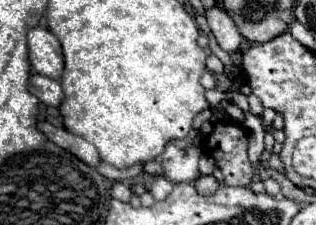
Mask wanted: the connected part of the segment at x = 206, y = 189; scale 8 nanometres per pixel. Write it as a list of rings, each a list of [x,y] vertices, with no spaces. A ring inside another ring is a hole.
[[[213,175],[199,177],[199,179],[195,179],[195,181],[193,181],[193,185],[195,185],[195,189],[197,189],[197,193],[199,193],[199,195],[213,195],[213,193],[215,193],[215,189],[219,187],[219,183],[215,181],[215,177],[213,177]]]

